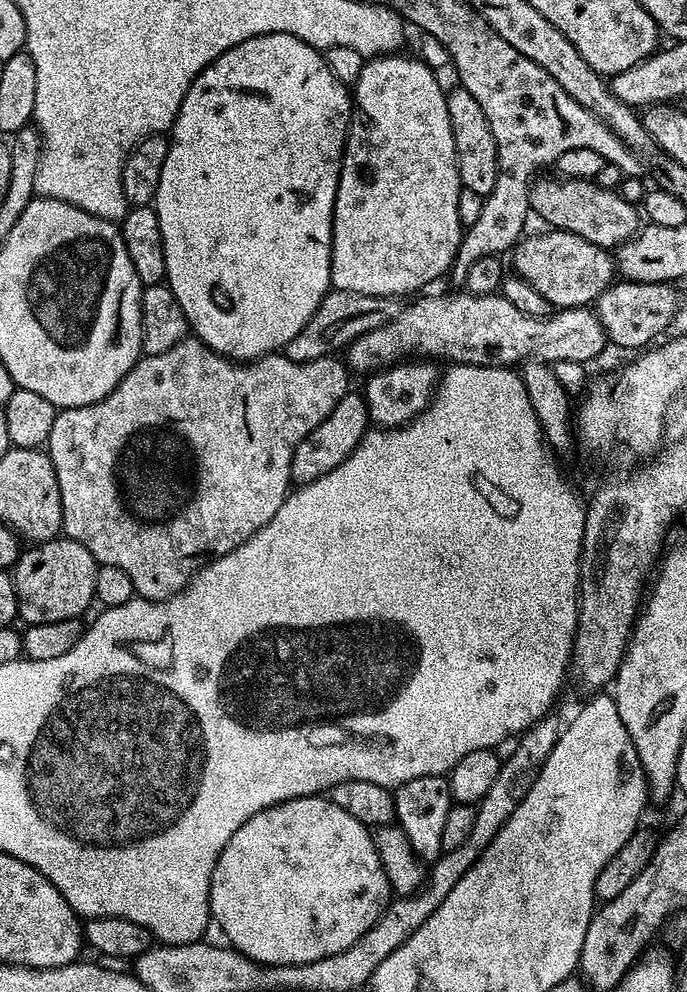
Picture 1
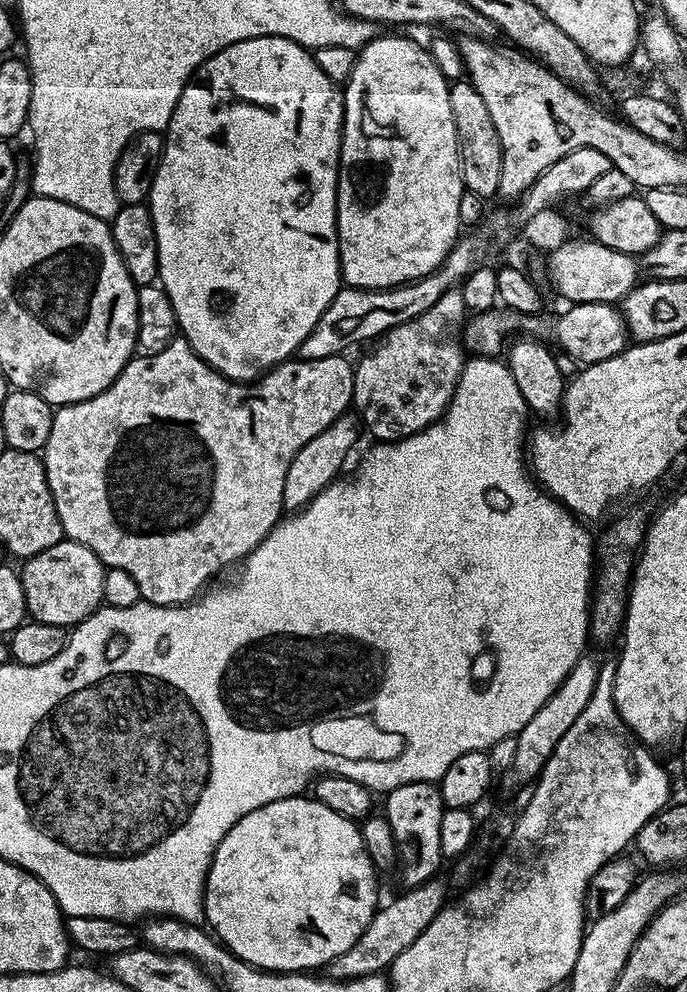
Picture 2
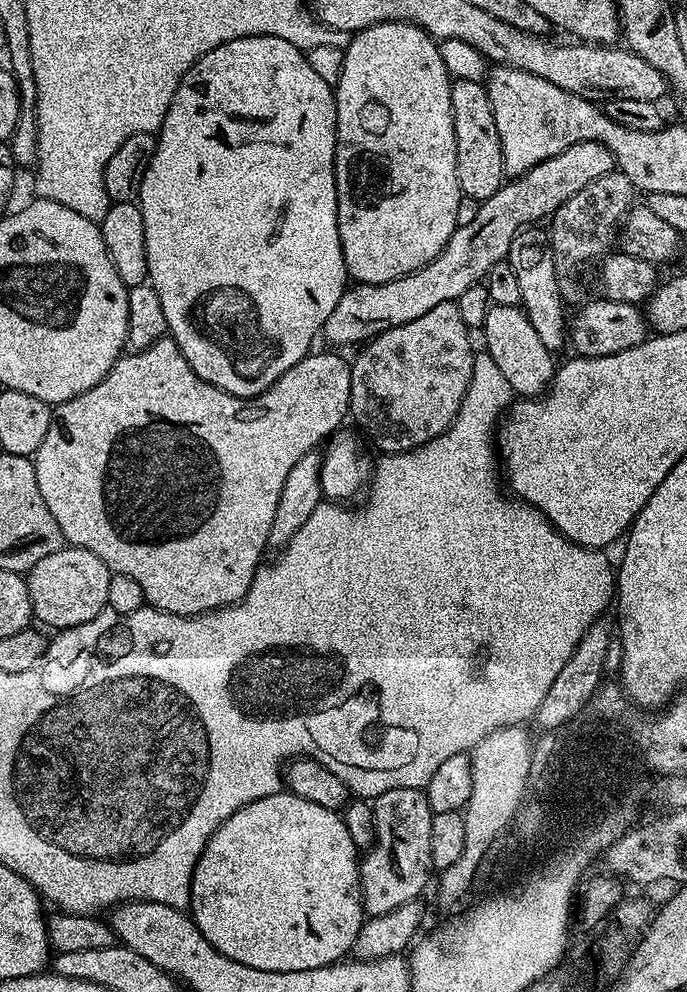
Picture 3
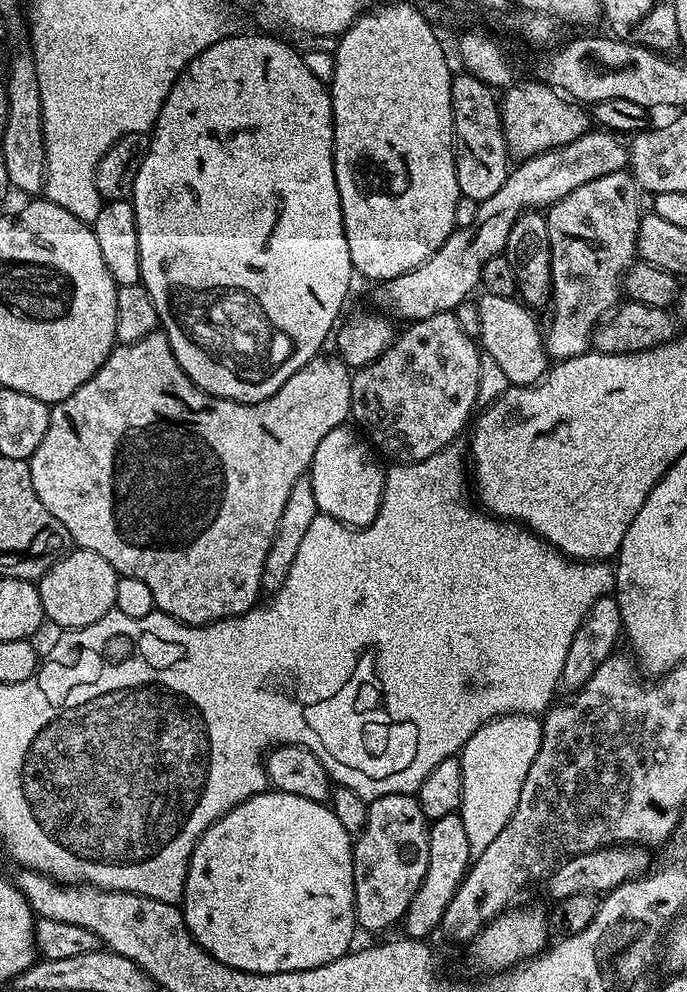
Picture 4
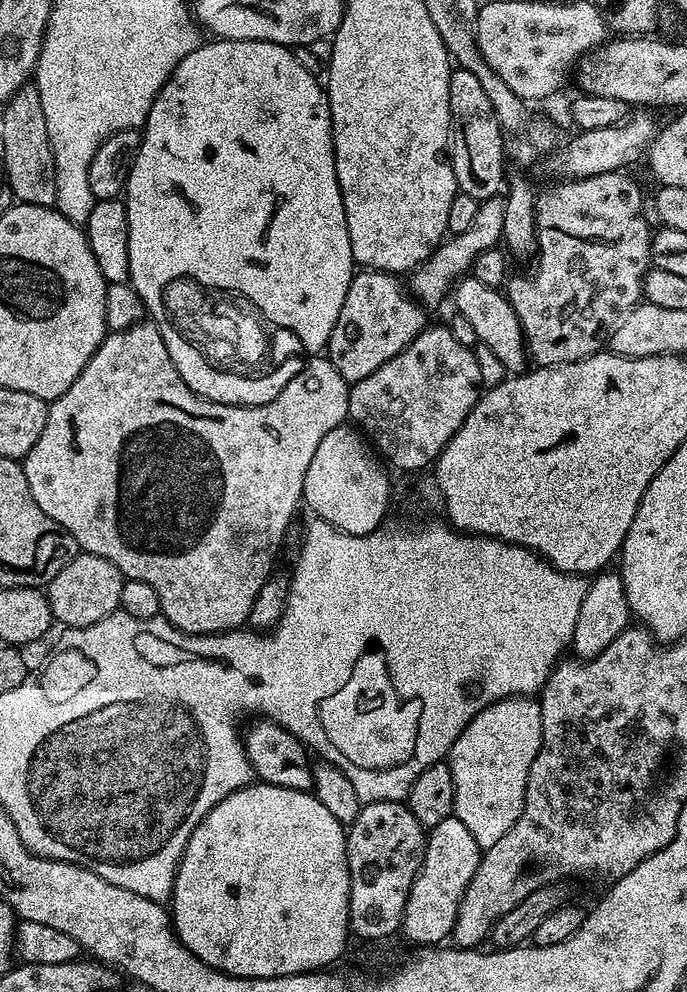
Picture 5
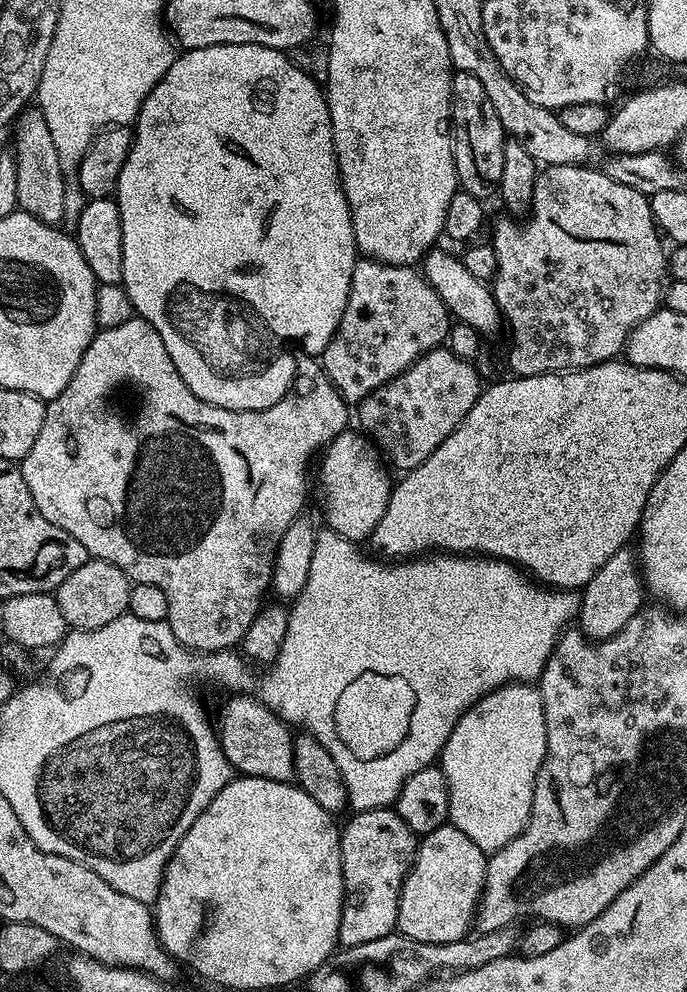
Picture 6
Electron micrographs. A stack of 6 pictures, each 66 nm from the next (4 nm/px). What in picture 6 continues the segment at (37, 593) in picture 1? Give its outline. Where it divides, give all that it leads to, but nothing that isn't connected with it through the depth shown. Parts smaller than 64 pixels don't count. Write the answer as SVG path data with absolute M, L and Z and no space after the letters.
M90 558L66 582L56 587L55 598L58 602L58 610L62 610L62 618L66 618L69 629L85 632L86 630L98 630L98 626L106 626L106 622L114 622L114 618L125 615L128 610L128 599L132 584L128 575L118 566L114 566L105 560Z

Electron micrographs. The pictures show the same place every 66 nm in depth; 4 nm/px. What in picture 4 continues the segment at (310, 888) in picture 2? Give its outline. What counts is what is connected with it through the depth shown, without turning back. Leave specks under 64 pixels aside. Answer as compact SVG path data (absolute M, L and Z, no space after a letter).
M269 790L259 792L240 804L235 804L221 820L215 820L197 840L192 857L188 860L188 873L184 883L182 911L188 933L218 962L234 966L234 970L246 970L254 974L278 974L294 970L314 970L348 955L353 947L352 939L358 933L356 907L354 906L354 866L352 865L353 837L338 822L328 804L310 802L310 798L298 798L298 794L286 794Z

